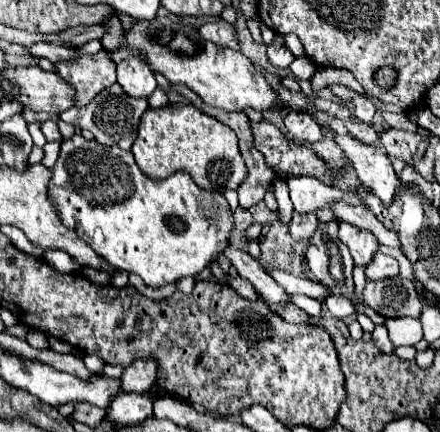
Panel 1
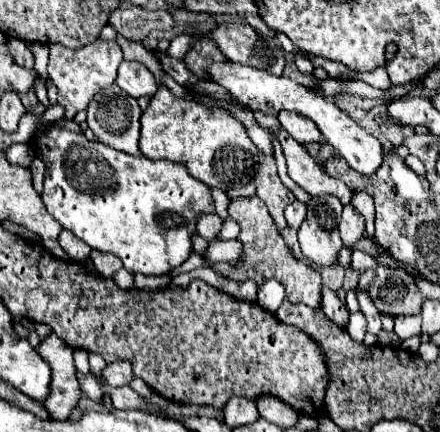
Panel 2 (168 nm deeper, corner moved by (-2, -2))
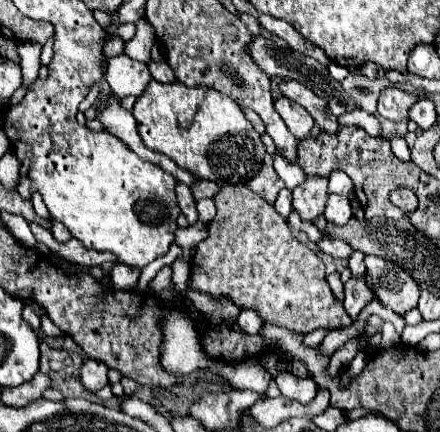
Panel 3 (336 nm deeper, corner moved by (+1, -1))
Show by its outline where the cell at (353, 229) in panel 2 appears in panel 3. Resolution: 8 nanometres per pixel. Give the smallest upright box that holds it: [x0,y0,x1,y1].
[325,194,351,224]

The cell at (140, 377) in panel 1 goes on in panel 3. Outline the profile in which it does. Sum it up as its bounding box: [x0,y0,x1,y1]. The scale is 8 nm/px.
[79,360,109,392]

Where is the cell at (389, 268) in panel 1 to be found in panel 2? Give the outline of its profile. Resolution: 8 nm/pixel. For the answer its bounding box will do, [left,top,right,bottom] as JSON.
[352,251,382,271]

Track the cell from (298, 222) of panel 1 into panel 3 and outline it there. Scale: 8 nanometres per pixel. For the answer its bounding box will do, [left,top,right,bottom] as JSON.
[273,188,293,218]

